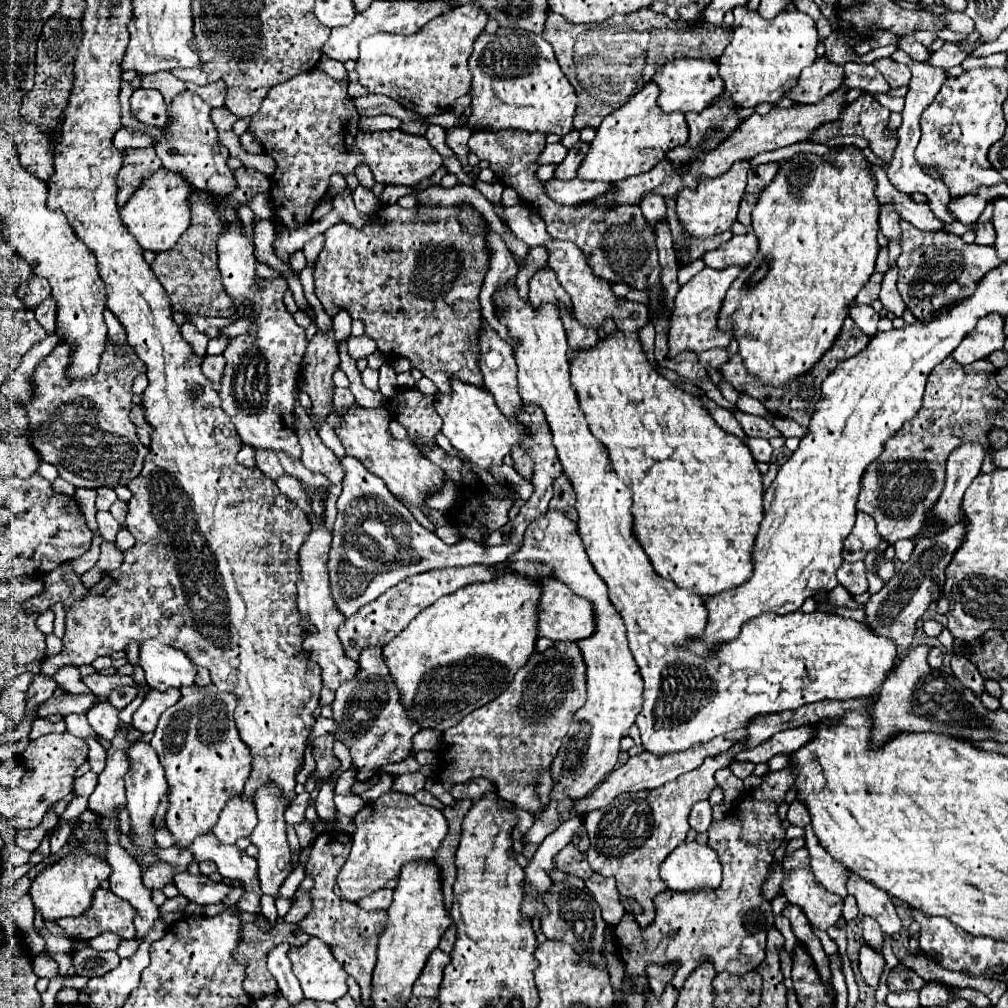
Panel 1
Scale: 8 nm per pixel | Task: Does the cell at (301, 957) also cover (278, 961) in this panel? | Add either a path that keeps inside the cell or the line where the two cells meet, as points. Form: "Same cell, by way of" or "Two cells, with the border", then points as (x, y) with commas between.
Two cells, with the border (291, 947), (288, 950), (288, 958), (292, 961), (292, 972), (300, 981), (305, 997)

